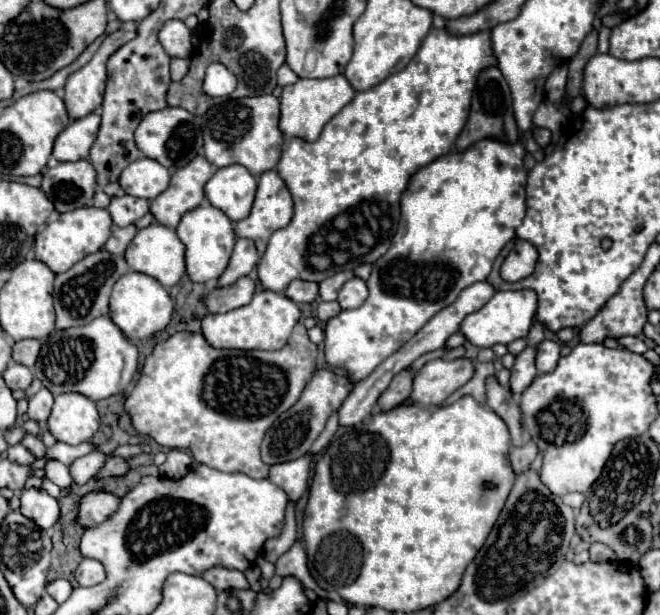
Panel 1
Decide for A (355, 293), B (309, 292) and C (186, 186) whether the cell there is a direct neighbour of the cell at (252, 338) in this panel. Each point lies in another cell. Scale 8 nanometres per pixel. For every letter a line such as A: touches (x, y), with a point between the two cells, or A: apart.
A: apart
B: touches (291, 299)
C: apart

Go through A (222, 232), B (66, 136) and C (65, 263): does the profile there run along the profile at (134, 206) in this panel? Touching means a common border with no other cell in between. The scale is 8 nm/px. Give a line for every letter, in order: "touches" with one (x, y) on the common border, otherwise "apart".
A: apart
B: apart
C: touches (110, 216)

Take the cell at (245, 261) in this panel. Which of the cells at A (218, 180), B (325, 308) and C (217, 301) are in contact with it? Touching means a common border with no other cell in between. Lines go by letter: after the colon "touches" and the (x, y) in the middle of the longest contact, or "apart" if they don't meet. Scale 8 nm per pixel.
A: apart
B: apart
C: touches (231, 283)

